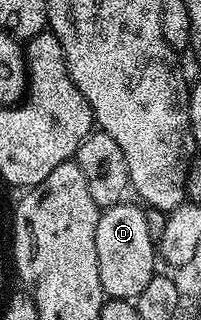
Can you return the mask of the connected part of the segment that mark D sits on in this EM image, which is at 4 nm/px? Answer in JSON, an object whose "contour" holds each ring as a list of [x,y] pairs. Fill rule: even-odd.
{"contour":[[[122,201],[102,210],[95,229],[95,257],[99,257],[99,281],[103,281],[106,296],[133,301],[155,273],[155,242],[148,232],[144,210],[136,202],[129,202]]]}

